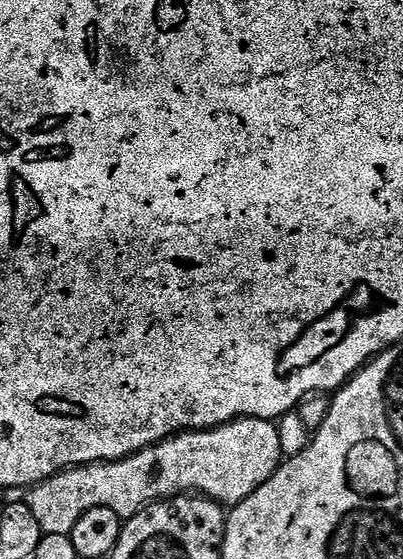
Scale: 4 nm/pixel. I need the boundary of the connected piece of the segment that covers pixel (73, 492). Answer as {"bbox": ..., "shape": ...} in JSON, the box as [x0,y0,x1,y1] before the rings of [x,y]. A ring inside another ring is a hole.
{"bbox":[23,411,311,536],"shape":[[[297,411],[285,414],[276,424],[254,417],[238,417],[214,429],[178,433],[133,453],[124,461],[103,461],[67,469],[32,486],[23,500],[31,507],[42,534],[65,536],[79,523],[79,515],[91,511],[91,507],[111,507],[115,515],[128,519],[155,501],[192,493],[232,507],[271,479],[283,460],[281,449],[286,458],[291,458],[307,448],[310,440],[311,431]]]}

